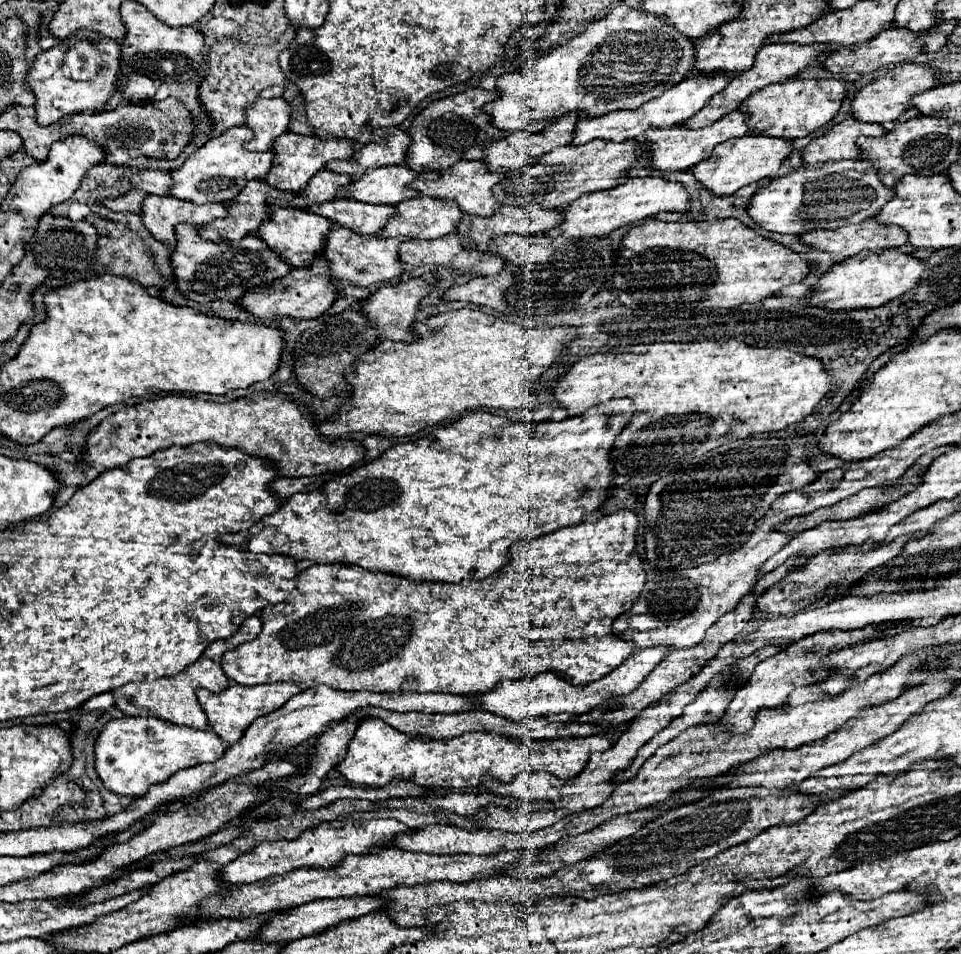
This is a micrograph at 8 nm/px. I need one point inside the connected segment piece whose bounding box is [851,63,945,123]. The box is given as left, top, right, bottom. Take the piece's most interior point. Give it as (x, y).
(885, 99)

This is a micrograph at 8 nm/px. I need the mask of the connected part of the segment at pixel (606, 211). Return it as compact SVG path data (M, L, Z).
M629 177L623 185L617 185L607 191L595 191L581 195L571 205L565 207L565 221L555 229L549 229L547 235L557 237L607 237L613 231L635 225L647 217L655 217L657 213L687 213L691 205L689 193L679 181L665 181L661 177Z

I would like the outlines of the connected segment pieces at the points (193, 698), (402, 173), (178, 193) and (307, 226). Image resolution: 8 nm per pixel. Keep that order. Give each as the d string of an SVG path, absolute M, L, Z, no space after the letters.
M257 615L245 619L241 629L233 637L219 639L219 641L211 643L203 651L203 655L191 667L187 667L183 673L173 675L173 677L155 679L155 681L143 681L143 683L131 681L131 683L115 689L113 691L115 707L121 709L125 715L131 715L131 717L159 717L159 719L165 719L165 721L171 721L177 725L185 725L185 727L193 727L193 729L207 729L209 721L207 721L205 711L201 709L201 705L197 701L197 689L207 687L209 691L225 691L231 685L231 681L221 669L223 655L227 651L239 647L241 643L255 639L259 635L259 631L261 631L261 619Z
M405 165L377 167L369 169L361 179L347 185L337 197L349 197L373 205L395 205L403 199L419 197L419 191L409 187L417 177L419 175Z
M243 125L231 127L225 133L213 137L209 143L205 143L201 149L189 155L181 169L171 171L175 181L171 195L177 199L189 199L193 203L211 203L211 201L227 203L235 199L249 179L263 179L271 171L275 161L273 151L267 153L247 151L243 147L243 143L247 141L251 141L251 129Z
M279 207L273 209L271 219L261 225L257 235L267 241L267 245L277 251L289 265L293 267L305 267L309 261L313 261L317 255L323 253L327 233L333 229L335 223L331 219L323 219L321 215L313 215L309 209L289 209L289 207Z

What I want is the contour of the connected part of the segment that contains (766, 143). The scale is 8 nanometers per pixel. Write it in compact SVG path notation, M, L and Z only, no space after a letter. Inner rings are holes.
M747 135L739 139L725 141L715 147L709 159L693 167L695 177L703 183L703 187L711 189L717 195L733 195L737 189L759 183L761 179L773 179L783 165L783 161L791 155L793 147L791 141L785 139L775 139L775 137L765 137L765 135Z

